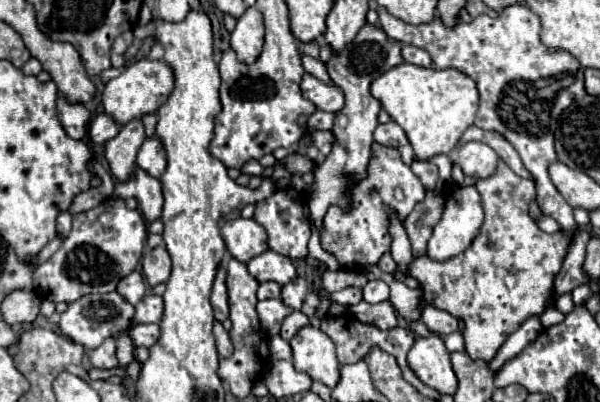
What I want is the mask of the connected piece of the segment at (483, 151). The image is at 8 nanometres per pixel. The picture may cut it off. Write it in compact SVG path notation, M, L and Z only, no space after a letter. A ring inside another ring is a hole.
M468 141L458 145L456 163L462 167L464 175L472 177L490 177L496 169L498 155L492 147L480 141Z

